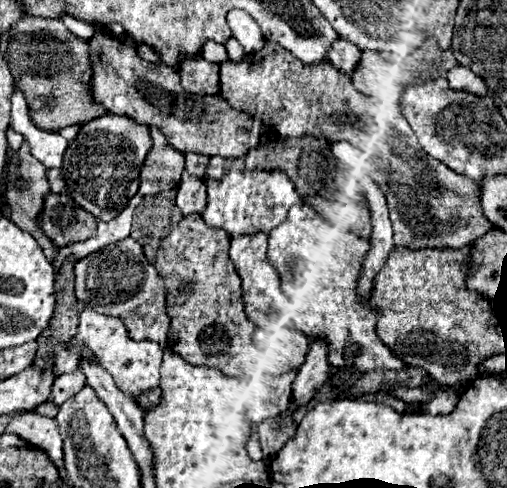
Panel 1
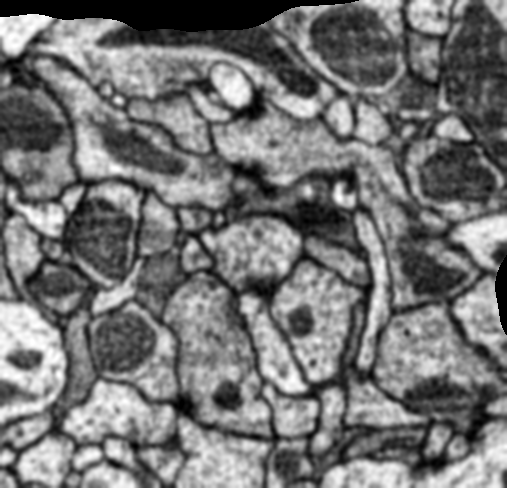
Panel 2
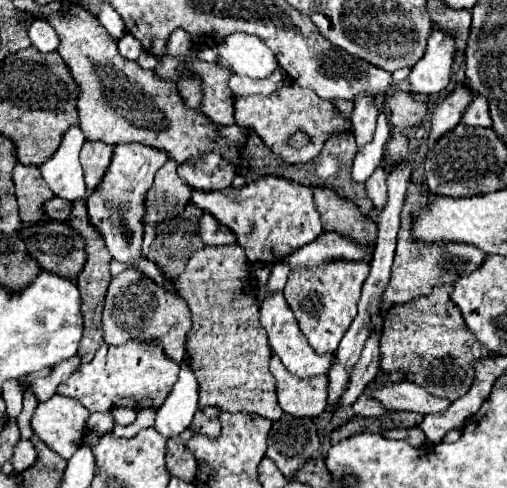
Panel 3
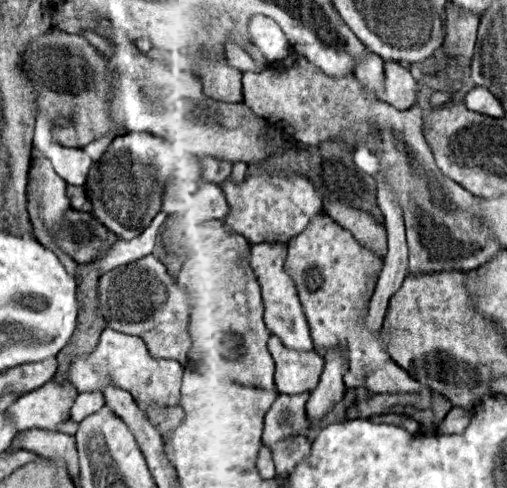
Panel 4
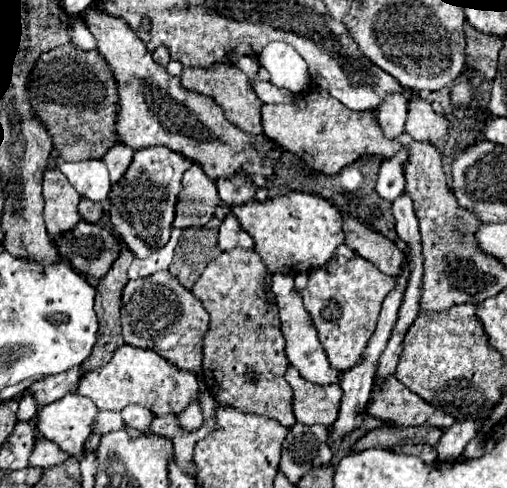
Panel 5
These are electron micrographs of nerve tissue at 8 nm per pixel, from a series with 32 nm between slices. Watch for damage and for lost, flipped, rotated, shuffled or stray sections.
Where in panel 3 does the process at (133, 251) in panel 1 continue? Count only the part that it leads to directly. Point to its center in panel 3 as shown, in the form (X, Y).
(137, 309)

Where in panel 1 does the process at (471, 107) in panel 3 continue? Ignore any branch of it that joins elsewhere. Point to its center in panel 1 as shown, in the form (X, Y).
(462, 78)

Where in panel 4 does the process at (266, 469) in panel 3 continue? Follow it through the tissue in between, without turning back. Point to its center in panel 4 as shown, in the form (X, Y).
(265, 462)

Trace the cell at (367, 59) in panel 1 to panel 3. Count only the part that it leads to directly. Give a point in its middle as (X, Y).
(405, 113)

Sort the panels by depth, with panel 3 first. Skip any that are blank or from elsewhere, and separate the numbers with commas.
3, 5, 2, 4, 1

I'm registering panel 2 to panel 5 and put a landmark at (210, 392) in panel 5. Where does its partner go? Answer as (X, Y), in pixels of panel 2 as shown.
(188, 417)

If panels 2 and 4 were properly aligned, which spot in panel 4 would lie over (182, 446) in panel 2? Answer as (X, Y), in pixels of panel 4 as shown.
(185, 404)

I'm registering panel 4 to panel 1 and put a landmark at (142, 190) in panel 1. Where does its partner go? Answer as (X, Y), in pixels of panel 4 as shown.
(167, 209)

